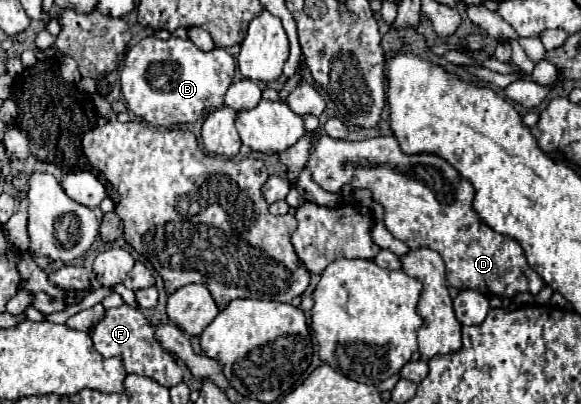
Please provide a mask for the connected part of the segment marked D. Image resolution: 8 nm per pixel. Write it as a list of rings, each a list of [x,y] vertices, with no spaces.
[[[305,133],[291,149],[285,149],[283,153],[277,153],[279,163],[289,167],[287,179],[295,183],[299,175],[309,169],[313,181],[323,187],[329,193],[339,193],[345,185],[351,185],[353,191],[369,189],[373,193],[373,201],[379,203],[385,211],[385,227],[391,231],[393,237],[409,245],[411,249],[417,247],[431,247],[435,249],[447,267],[447,283],[451,287],[463,289],[475,289],[483,295],[501,295],[511,297],[519,291],[531,291],[533,295],[539,293],[545,285],[541,277],[527,265],[527,259],[523,255],[523,249],[513,239],[495,233],[491,227],[487,227],[479,215],[473,211],[473,187],[469,181],[465,181],[445,159],[435,155],[405,155],[399,149],[399,143],[395,137],[375,137],[365,141],[341,141],[331,139],[325,133],[319,133],[315,139],[311,133]]]

